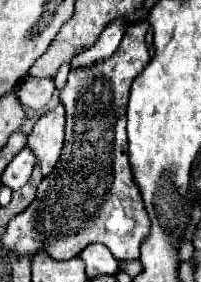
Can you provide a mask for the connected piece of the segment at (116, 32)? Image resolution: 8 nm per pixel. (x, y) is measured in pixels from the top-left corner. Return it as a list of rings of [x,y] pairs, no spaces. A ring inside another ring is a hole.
[[[118,19],[118,21],[110,23],[90,49],[86,49],[84,53],[80,53],[80,55],[76,55],[72,59],[72,69],[74,67],[92,67],[94,61],[102,61],[104,57],[110,57],[112,53],[116,53],[124,31],[126,31],[126,23],[124,21]]]

